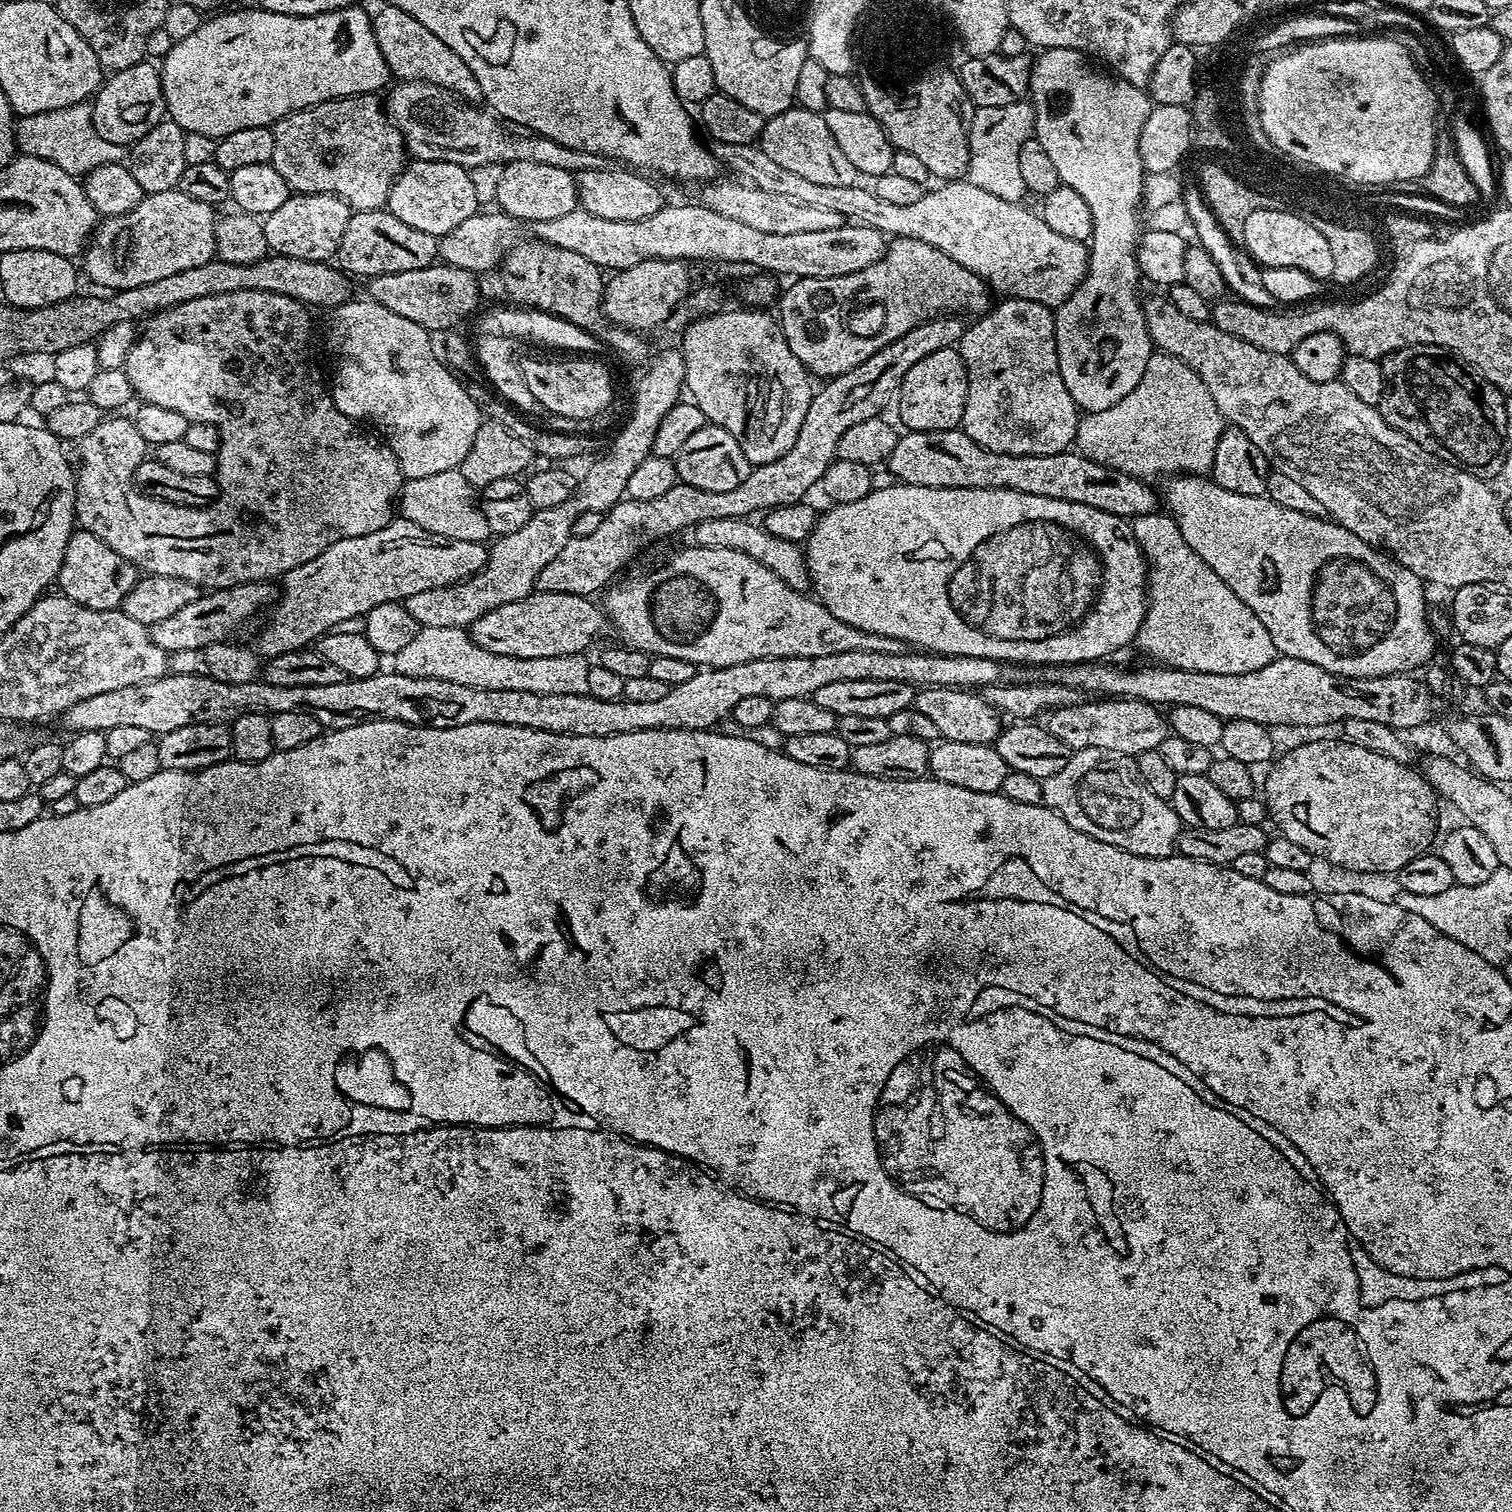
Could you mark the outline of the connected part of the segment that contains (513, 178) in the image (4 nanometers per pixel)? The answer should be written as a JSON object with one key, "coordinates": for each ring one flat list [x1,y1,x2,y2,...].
{"coordinates":[[515,160,505,164,501,170,498,183,497,196,494,201,495,207,512,217,517,222,528,220,529,225,538,222,550,222,550,218,562,218,562,214,570,214,580,203,578,190,576,189,576,177,566,170,558,170,558,166,542,166,542,162,526,162]]}

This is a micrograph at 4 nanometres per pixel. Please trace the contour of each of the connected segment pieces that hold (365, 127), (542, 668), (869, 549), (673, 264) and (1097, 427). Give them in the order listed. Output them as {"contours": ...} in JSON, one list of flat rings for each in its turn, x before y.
{"contours":[[[370,92,300,108,277,120,271,129,274,134,272,165,282,178,286,178,293,193,334,194,358,212,383,209,388,202,390,186,406,167,406,145,402,134,392,125,381,97]],[[430,626,429,628,421,628,418,634,414,634,414,638,402,650,398,650,396,656,391,657,390,664,398,674,406,674,410,678,438,678,442,682,458,682,458,686,478,686,482,690,530,690,532,694,585,694,588,690,586,674,590,664,589,661,586,662,584,659,583,655,559,656,558,658,514,658,506,654,490,654,490,650,484,650,482,646,478,646,478,642,474,642,471,635,463,628]],[[891,482,885,488,873,487,864,498,856,502,831,505,832,512,828,512,817,519,814,530,808,536,803,545,804,563,808,570,811,591,815,599,838,618,838,622,846,622,846,626,854,626,858,630,866,630,870,634,884,634,886,638,898,638,906,646,915,646,920,650,939,653,941,656,973,656,974,658,990,658,991,660,1003,660,1021,666,1047,666,1050,664,1082,664,1086,660,1104,660,1111,652,1119,648,1131,645,1135,641,1138,630,1144,621,1144,611,1148,609,1146,599,1146,561,1144,551,1140,549,1140,543,1134,538,1132,525,1125,517,1106,514,1106,510,1098,510,1094,506,1086,506,1082,502,1070,502,1058,498,1046,498,1038,494,1022,494,1018,490,1006,490,1005,488,931,488,930,486,910,486,899,482]],[[643,260,638,262,638,266,630,266,629,268,621,268,615,274,609,275,607,277,606,283,604,285,604,303,602,305,602,311,611,323,615,324,618,328,626,328,633,332,643,333,644,328,657,328,659,329,663,325,666,318,670,318,672,311,680,305,681,302,686,299,687,296,693,291,694,283,692,284,692,272,687,263,683,260]],[[1154,352,1141,381,1121,402,1108,410,1081,415,1074,444,1080,455,1140,479,1150,480,1158,475,1205,475,1211,471,1214,452,1225,427,1224,416,1201,376,1180,359,1171,356,1164,360,1164,353]]]}

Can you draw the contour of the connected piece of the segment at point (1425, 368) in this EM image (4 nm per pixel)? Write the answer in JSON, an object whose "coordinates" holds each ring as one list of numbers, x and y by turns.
{"coordinates":[[1411,344,1405,348,1400,348,1396,352,1391,352,1389,356,1383,357,1382,363,1384,365,1384,397,1378,407,1380,413,1384,416,1385,422,1391,428,1396,429,1396,431,1402,434,1406,434,1414,442,1418,442,1418,446,1422,446,1422,450,1434,454,1448,464,1457,464,1459,468,1466,468,1470,474,1481,478,1493,478,1492,476,1499,477,1503,473,1504,463,1506,462,1504,449,1509,443,1508,408,1504,405,1504,400,1506,400,1505,393,1501,392,1495,384,1490,383,1473,364,1467,364,1465,360,1460,359,1459,356,1455,356,1454,353,1433,344]]}

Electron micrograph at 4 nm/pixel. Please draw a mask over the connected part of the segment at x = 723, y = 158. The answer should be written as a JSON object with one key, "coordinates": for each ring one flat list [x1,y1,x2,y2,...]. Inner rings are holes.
{"coordinates":[[717,144,711,145,713,156,721,165,724,164,728,168,733,168,735,175,739,177,741,181,753,184,756,188,767,190,770,194,779,194,788,196,791,199,802,201,809,206,815,206,824,208,825,210,834,210,834,214,842,214,845,221,861,224,862,226,870,226,874,230,887,234,889,237,895,238,901,236,902,238,914,238,915,240,925,240,930,246,934,246,938,250,942,250,942,254,949,256,954,262,958,262,958,266,966,266,966,270,970,270,974,274,978,274,980,279,985,281,993,293,1001,292,999,295,1004,298,1011,298,1014,300,1029,300,1030,302,1038,302,1042,306,1051,308,1053,310,1060,307,1060,305,1066,302,1066,298,1070,298,1070,294,1074,294,1074,290,1082,281,1084,276,1088,273,1088,250,1089,245,1082,240,1075,240,1074,238,1065,238,1063,234,1057,234,1051,226,1046,226,1044,217,1040,215,1039,211,1033,210,1032,212,1028,208,1023,208,1023,203,1016,203,1014,201,1007,201,1003,198,998,198,995,194,990,194,987,190,979,189,978,186,972,185,967,178,961,178,951,182,941,183,940,188,925,191,922,198,918,198,918,202,909,202,906,206,894,206,890,202,882,202,882,198,878,198,876,192,871,188,860,188,856,184,850,186,818,186,818,182,809,182,808,179,800,177,799,174,792,173,791,170,786,170,779,162,773,162,771,158,766,158,766,154,756,144,743,144,742,146,730,146,729,144]]}

